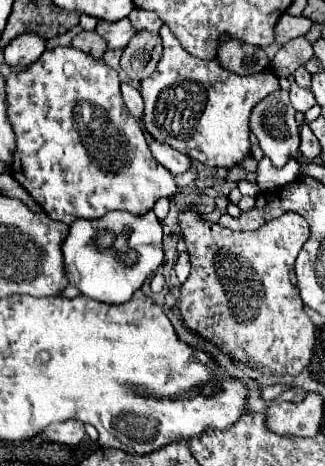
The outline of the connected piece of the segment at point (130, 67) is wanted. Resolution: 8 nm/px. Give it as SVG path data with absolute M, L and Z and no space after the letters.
M136 32L136 36L122 52L120 66L124 68L130 80L142 82L154 72L160 56L162 56L162 42L158 34Z

